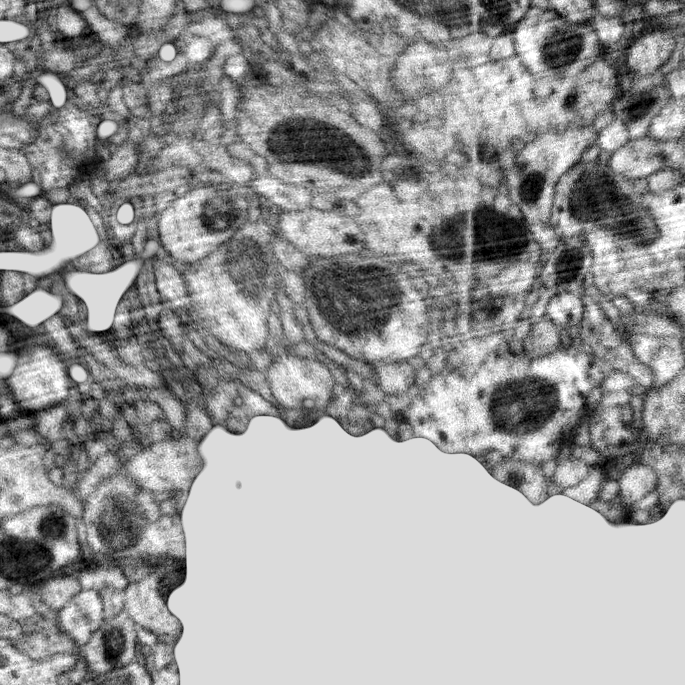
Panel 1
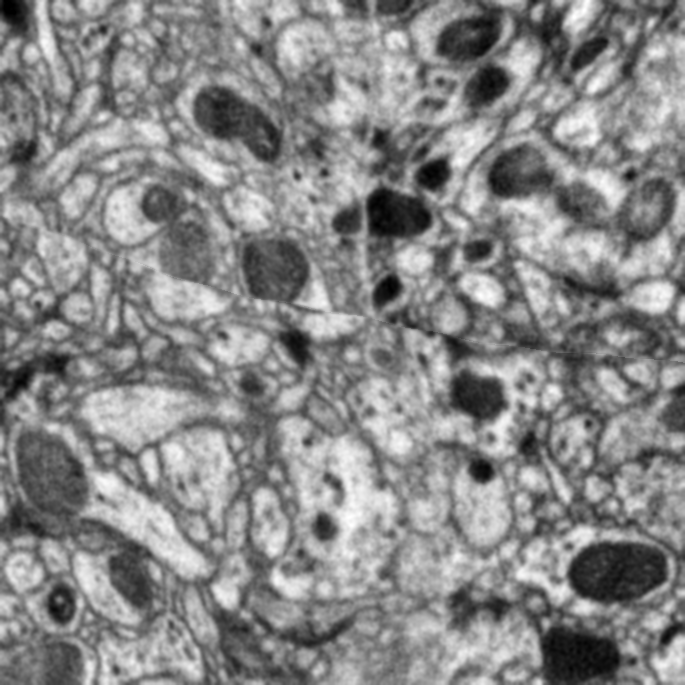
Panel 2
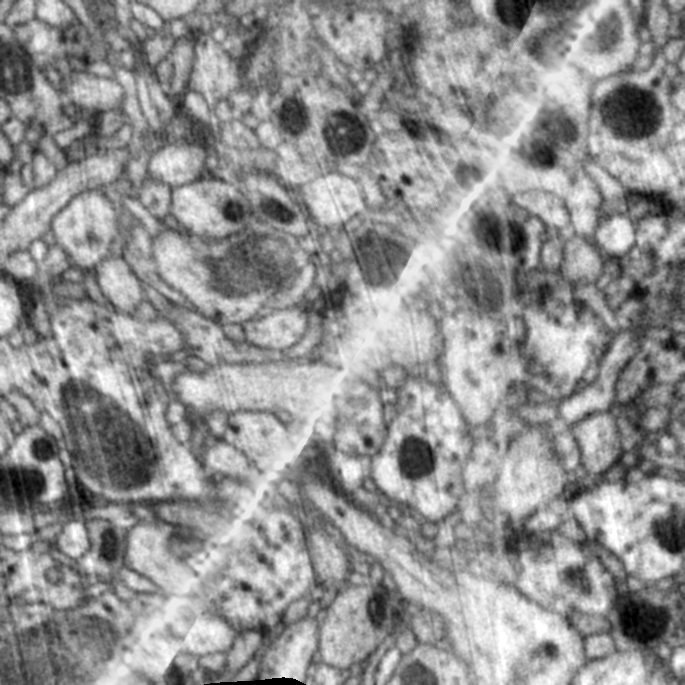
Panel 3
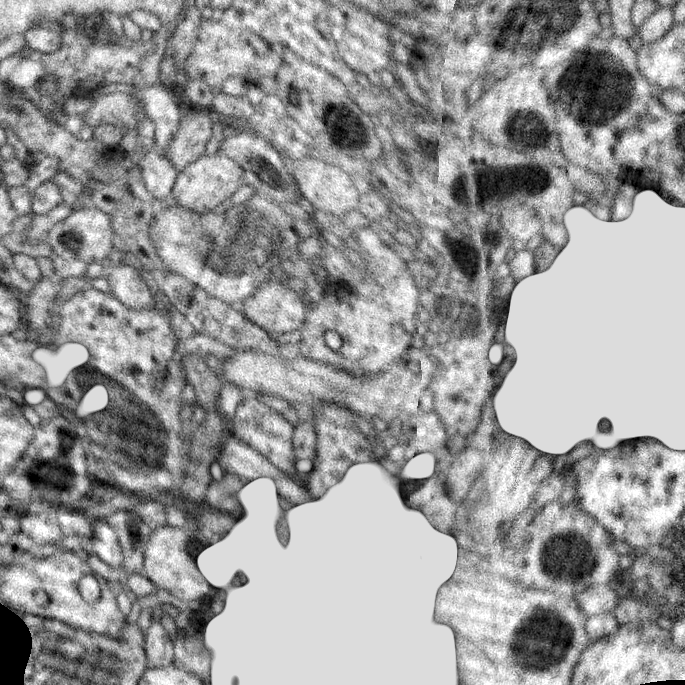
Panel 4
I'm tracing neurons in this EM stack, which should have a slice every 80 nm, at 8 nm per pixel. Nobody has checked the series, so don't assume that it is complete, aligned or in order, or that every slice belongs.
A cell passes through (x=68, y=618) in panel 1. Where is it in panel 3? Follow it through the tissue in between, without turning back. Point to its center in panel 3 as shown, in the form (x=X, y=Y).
(x=73, y=542)

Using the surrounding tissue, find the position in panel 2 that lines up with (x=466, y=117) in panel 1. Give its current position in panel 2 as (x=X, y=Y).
(x=361, y=96)

